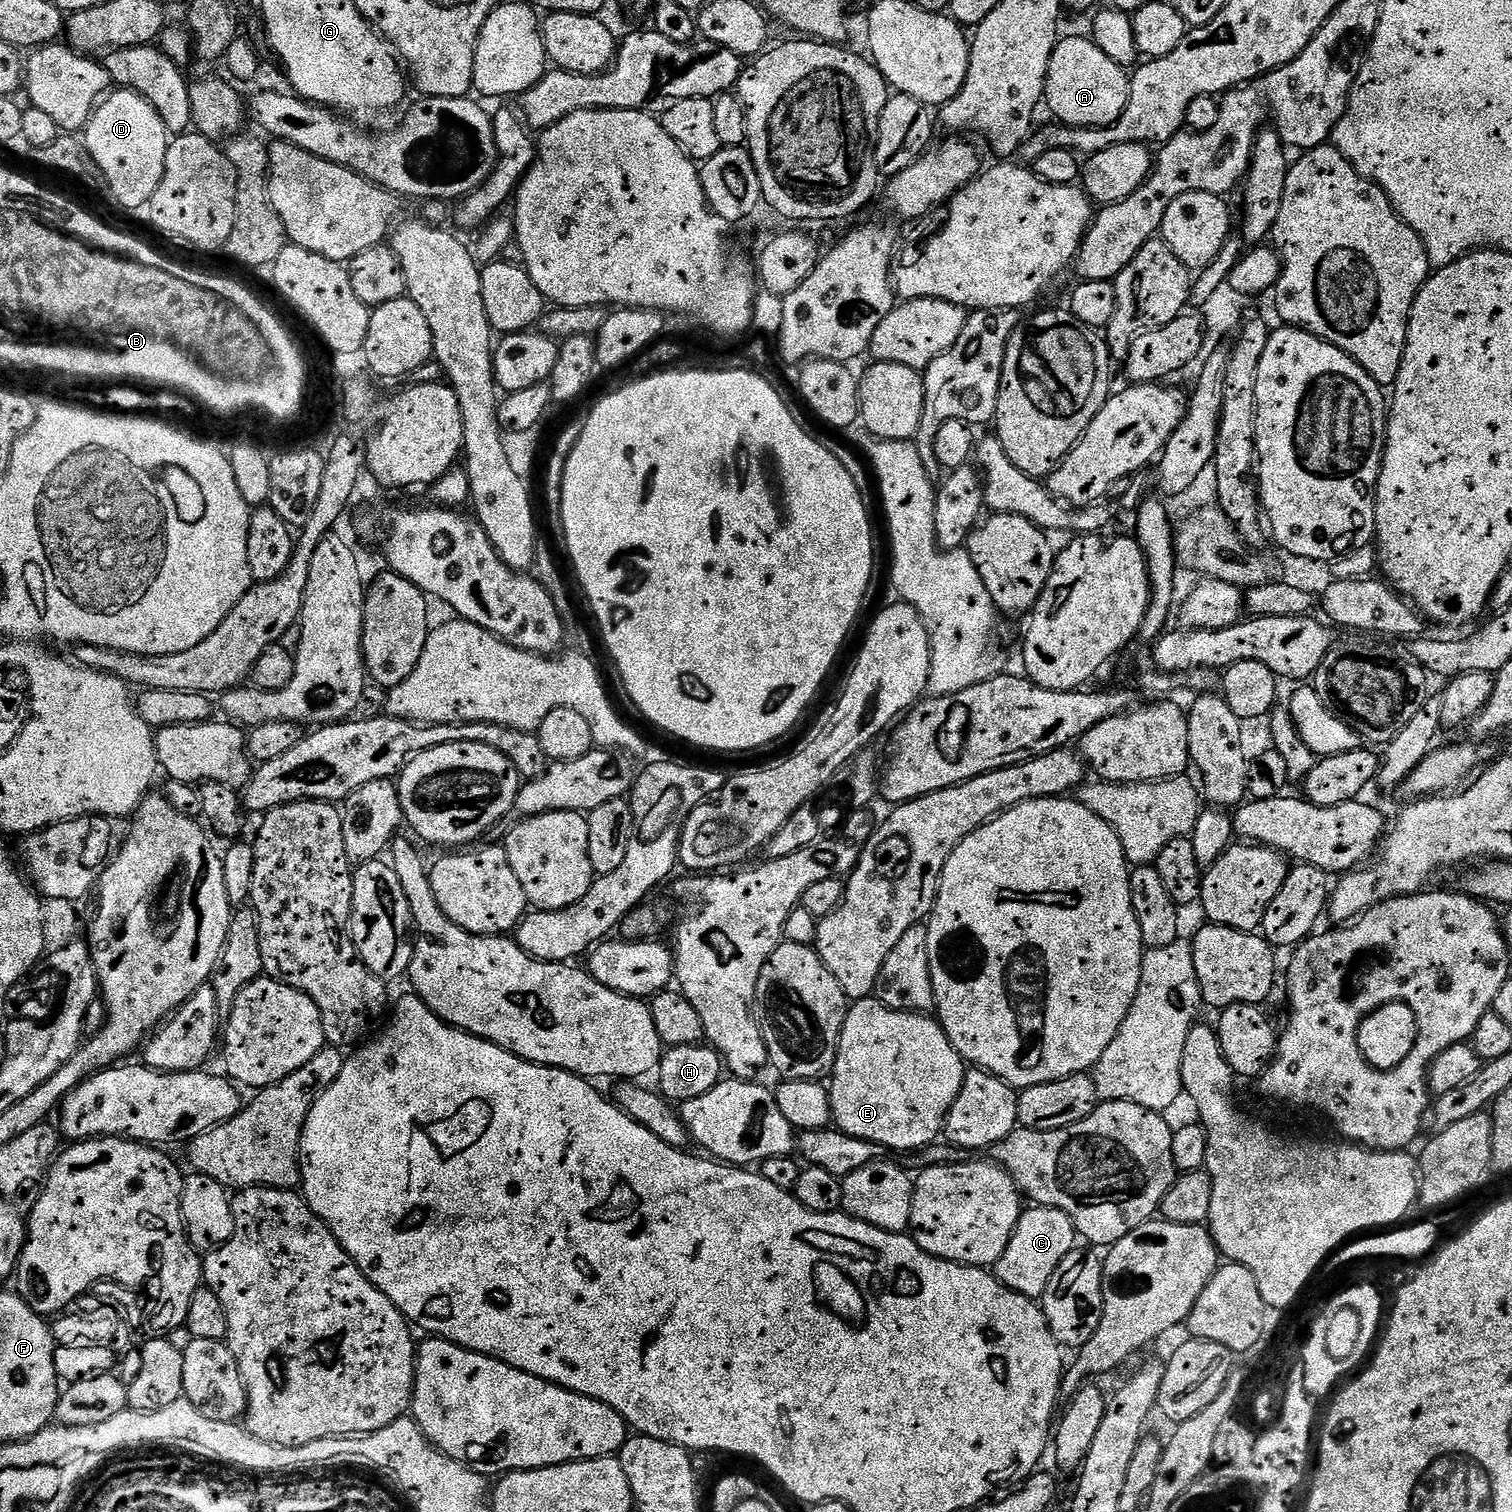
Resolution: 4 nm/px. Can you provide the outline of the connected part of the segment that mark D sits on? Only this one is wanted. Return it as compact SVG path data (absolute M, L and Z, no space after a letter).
M113 91L99 101L83 129L82 139L93 162L102 170L107 191L112 191L113 198L124 208L143 209L154 190L158 190L158 182L162 182L170 143L170 134L154 106L137 92Z

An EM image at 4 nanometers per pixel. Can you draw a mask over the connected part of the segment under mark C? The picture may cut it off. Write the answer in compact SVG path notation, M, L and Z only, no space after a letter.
M1050 1206L1025 1207L1006 1250L1002 1250L1002 1258L994 1265L994 1275L1010 1290L1039 1301L1046 1294L1046 1286L1050 1286L1050 1278L1054 1278L1054 1270L1062 1266L1062 1258L1077 1247L1076 1240L1078 1233L1070 1214Z

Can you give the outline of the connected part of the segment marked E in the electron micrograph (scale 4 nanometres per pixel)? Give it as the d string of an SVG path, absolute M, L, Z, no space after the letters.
M875 998L855 1001L849 1007L844 1019L842 1034L840 1035L840 1049L836 1055L836 1064L832 1067L830 1073L830 1081L832 1080L832 1084L830 1083L832 1119L835 1127L854 1138L862 1138L863 1140L874 1142L884 1150L893 1148L896 1152L912 1152L915 1148L927 1149L929 1146L937 1143L938 1137L944 1131L944 1119L948 1116L950 1106L954 1106L954 1098L958 1098L958 1090L962 1090L965 1071L966 1062L958 1054L958 1050L954 1050L954 1046L950 1042L948 1035L944 1033L944 1028L940 1025L939 1019L919 1012L896 1012L892 1008L887 1008L882 1001Z

